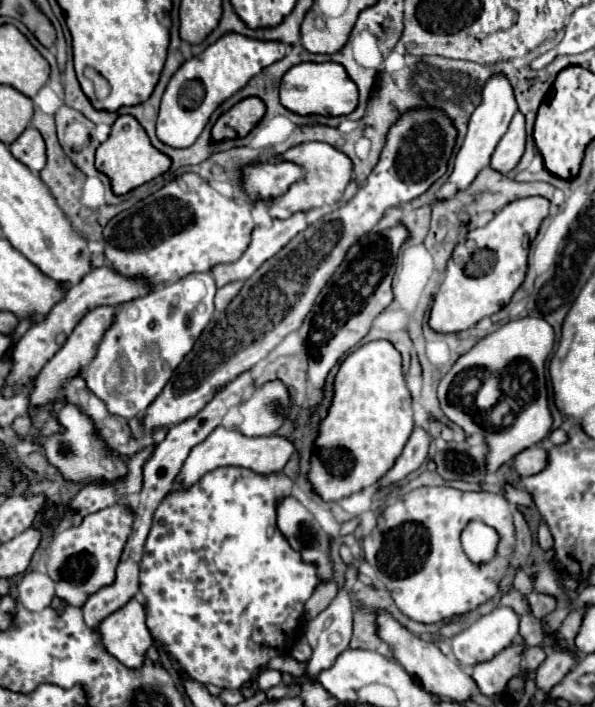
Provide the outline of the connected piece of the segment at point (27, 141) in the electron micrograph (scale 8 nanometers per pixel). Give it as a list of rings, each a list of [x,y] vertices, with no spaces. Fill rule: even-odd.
[[[26,127],[24,133],[10,145],[10,151],[34,173],[40,173],[46,165],[46,145],[40,131],[34,127]]]

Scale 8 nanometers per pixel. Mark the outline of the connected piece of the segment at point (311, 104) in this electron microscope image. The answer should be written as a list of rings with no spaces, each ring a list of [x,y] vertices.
[[[326,61],[326,63],[298,63],[290,67],[280,85],[280,101],[286,109],[298,113],[298,115],[348,115],[358,105],[358,87],[348,77],[344,65]]]

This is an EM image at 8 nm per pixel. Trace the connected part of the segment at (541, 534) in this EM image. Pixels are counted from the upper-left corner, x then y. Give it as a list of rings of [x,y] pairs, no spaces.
[[[543,523],[539,526],[537,540],[544,551],[547,551],[553,547],[553,537],[547,524]]]

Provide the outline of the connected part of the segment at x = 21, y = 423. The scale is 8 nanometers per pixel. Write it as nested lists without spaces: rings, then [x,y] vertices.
[[[20,417],[20,419],[16,419],[14,425],[12,425],[12,429],[16,431],[16,435],[18,435],[20,439],[24,439],[24,437],[30,433],[30,427],[32,427],[30,417]]]

